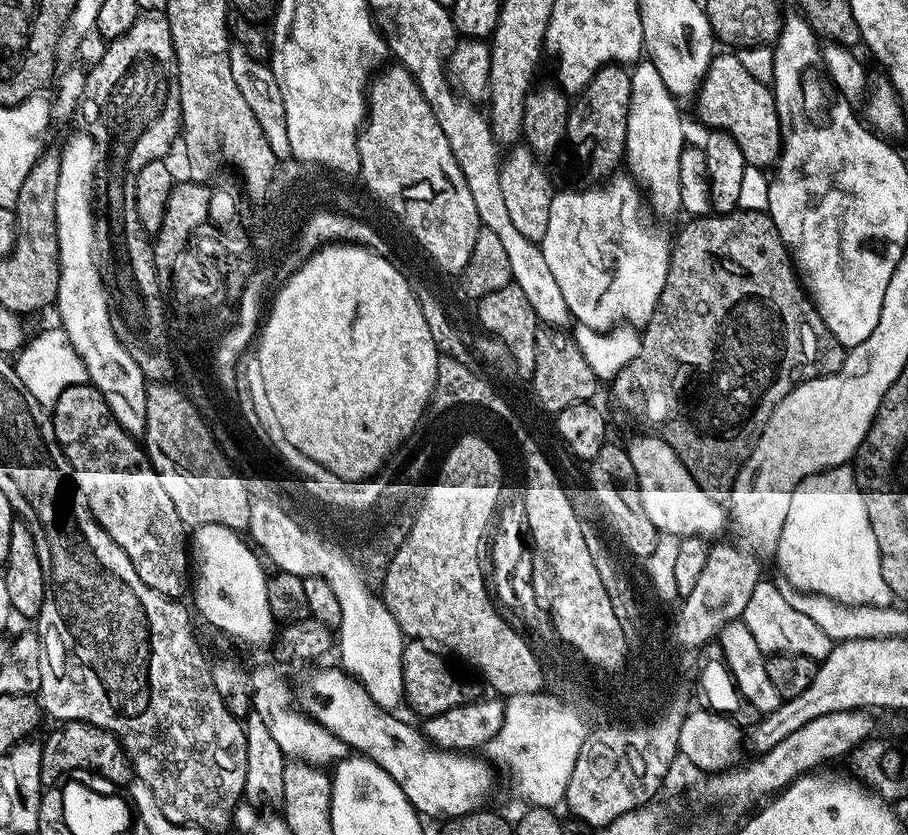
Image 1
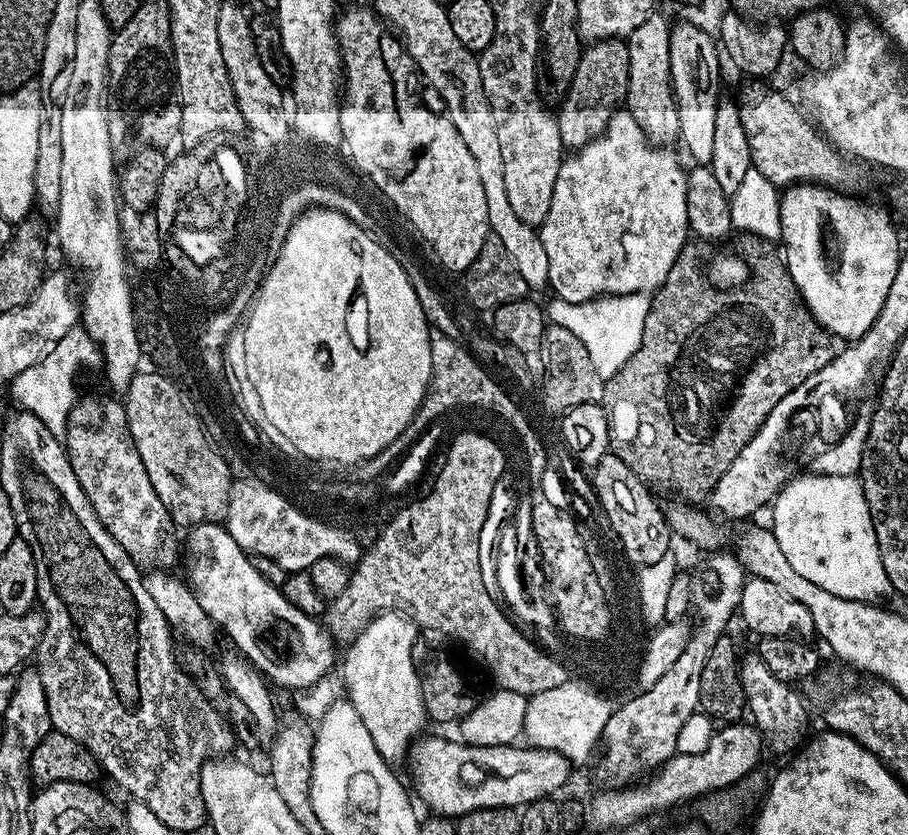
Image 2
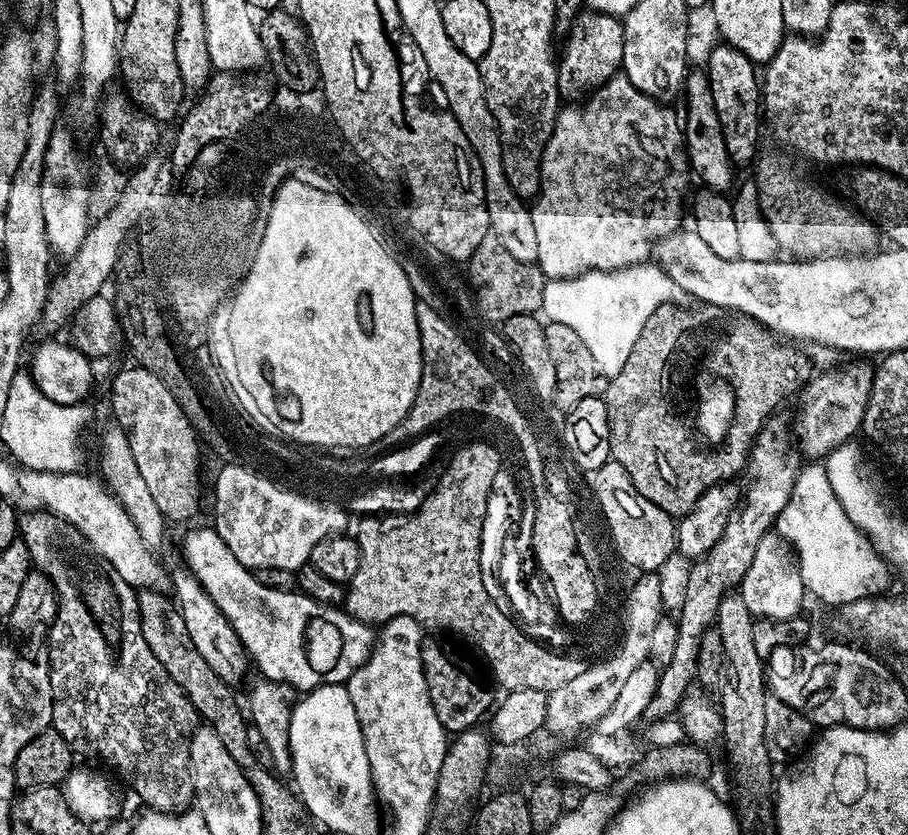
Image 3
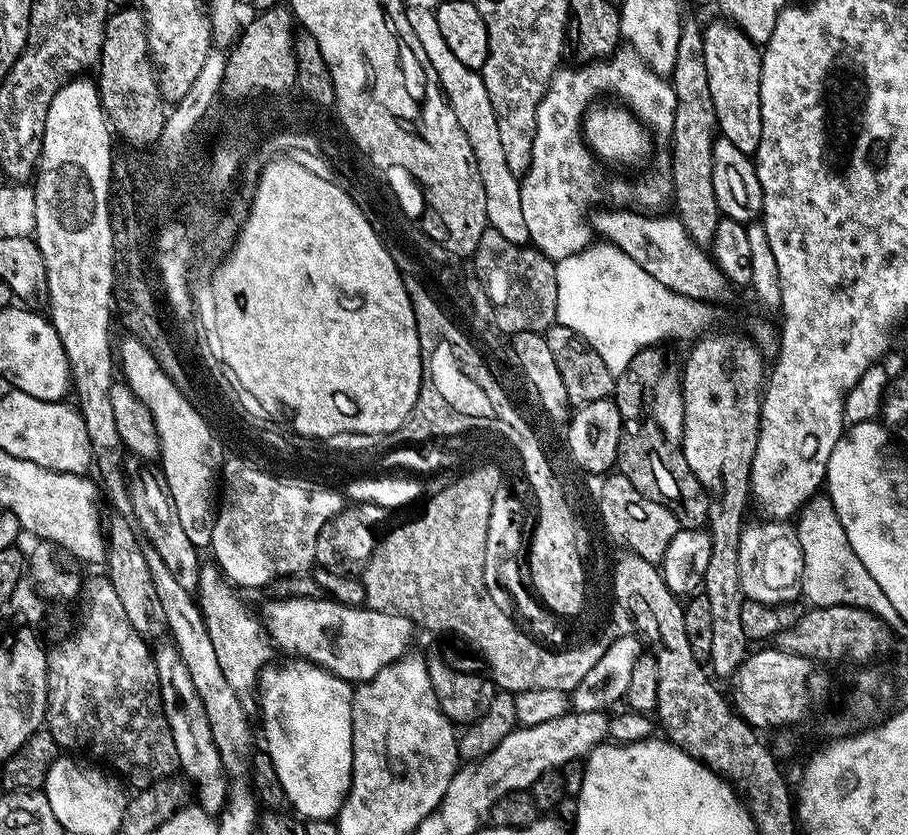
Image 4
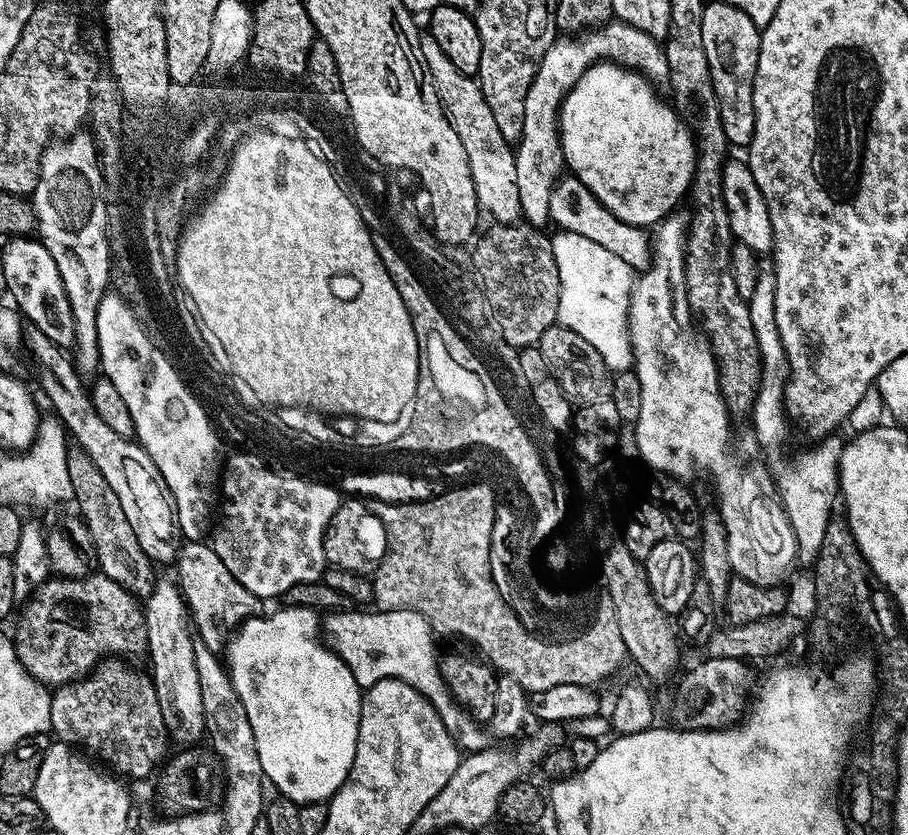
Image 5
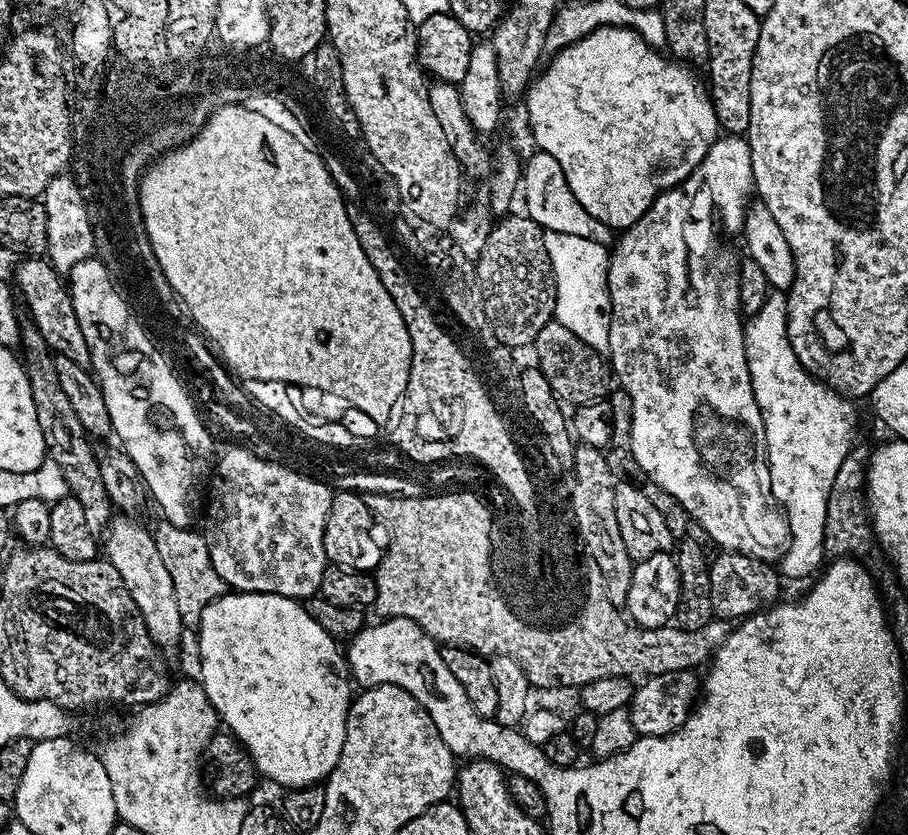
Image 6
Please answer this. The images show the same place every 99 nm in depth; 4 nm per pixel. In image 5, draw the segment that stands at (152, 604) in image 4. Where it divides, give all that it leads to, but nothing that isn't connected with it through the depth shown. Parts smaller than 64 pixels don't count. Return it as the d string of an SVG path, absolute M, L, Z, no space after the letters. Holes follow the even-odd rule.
M77 444L68 446L67 466L73 488L73 501L75 505L78 504L77 511L86 522L87 529L90 530L91 542L94 543L97 569L101 575L118 582L133 596L147 598L158 579L154 574L155 565L139 545L138 538L135 537L134 530L127 521L118 494L111 489L110 482L102 475L102 470L98 469L94 460L81 446Z

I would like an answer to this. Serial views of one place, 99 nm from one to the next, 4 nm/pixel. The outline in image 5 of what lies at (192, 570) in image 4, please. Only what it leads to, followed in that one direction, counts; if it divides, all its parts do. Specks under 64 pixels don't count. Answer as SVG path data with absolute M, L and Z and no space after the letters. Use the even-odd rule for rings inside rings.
M35 330L27 333L26 344L27 340L33 358L40 363L36 380L40 383L45 398L56 407L55 415L70 433L71 439L84 448L98 469L102 470L103 477L110 482L111 489L118 494L127 521L142 550L154 562L175 561L182 540L180 528L176 524L176 503L164 485L158 466L154 466L154 458L150 458L150 454L146 454L144 447L135 439L123 432L110 430L110 426L98 418L98 410L94 410L89 389L83 384L84 380L73 357L65 349L50 342L46 334Z

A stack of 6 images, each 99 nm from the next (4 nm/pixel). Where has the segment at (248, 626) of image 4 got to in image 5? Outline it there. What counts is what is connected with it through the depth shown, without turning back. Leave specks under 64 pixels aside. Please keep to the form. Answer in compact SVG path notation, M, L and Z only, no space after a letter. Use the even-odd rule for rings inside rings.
M190 540L179 545L174 561L175 579L178 587L184 593L186 607L190 613L193 625L200 627L199 639L206 647L219 649L220 624L232 624L243 621L249 616L257 615L261 611L261 597L250 594L230 570L226 570L226 562L218 558L211 543L199 540ZM236 620L236 621L235 621Z

